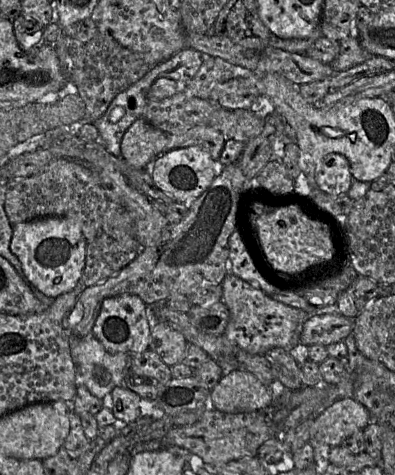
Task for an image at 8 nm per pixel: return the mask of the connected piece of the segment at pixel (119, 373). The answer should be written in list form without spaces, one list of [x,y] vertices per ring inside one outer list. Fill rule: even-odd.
[[[96,337],[71,338],[71,355],[78,372],[78,385],[83,384],[96,397],[107,400],[112,390],[123,385],[124,370],[127,366],[128,353],[112,354],[108,352]]]

